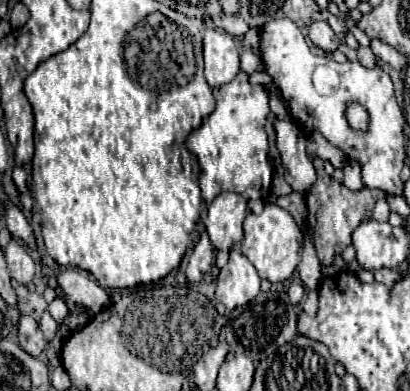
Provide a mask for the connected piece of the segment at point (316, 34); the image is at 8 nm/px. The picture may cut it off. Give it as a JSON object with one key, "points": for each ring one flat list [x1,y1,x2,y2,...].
{"points":[[313,21,309,25,309,39,323,51,337,51,337,45,339,45,339,39,335,37,327,21]]}

